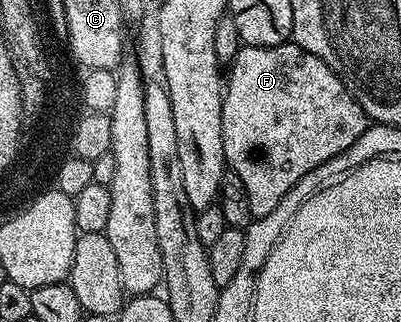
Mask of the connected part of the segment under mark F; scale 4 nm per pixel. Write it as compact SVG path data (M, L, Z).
M293 43L277 45L276 47L242 45L233 61L229 62L228 76L224 81L222 95L224 155L228 168L236 171L236 175L240 175L240 179L244 182L244 191L248 191L248 203L252 207L254 218L263 217L268 215L268 211L273 211L276 208L276 203L280 203L280 199L284 199L284 195L288 195L288 191L292 191L292 187L296 187L296 183L300 179L304 179L304 175L308 175L308 171L320 167L320 163L332 159L332 155L340 155L340 151L352 147L352 143L356 143L356 139L360 139L360 135L364 135L367 124L366 112L362 110L360 103L356 103L356 99L348 91L348 87L344 87L344 83L330 70L328 63L316 59L316 55L304 51L299 45Z

